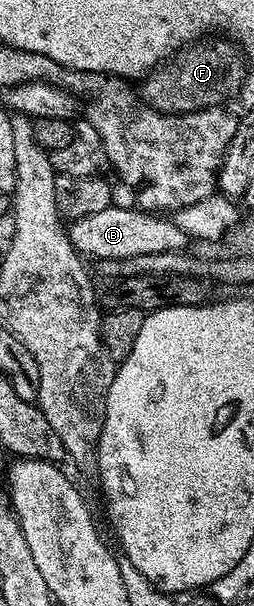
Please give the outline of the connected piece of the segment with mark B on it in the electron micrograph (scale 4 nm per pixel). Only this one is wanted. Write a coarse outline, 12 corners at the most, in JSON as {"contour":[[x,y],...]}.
{"contour":[[112,204],[68,226],[82,258],[176,253],[187,236],[163,215]]}

